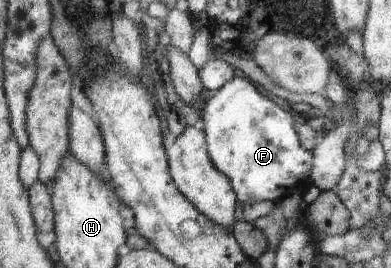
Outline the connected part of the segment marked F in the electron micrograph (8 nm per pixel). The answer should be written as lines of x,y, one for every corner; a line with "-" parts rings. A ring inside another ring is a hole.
236,73
214,96
206,100
202,106
200,126
206,133
207,148
216,168
231,181
235,195
242,205
255,202
280,202
294,188
308,180
308,172
312,168
313,154
298,142
296,132
292,128
292,116
276,106
268,96
260,94
258,88
241,73

